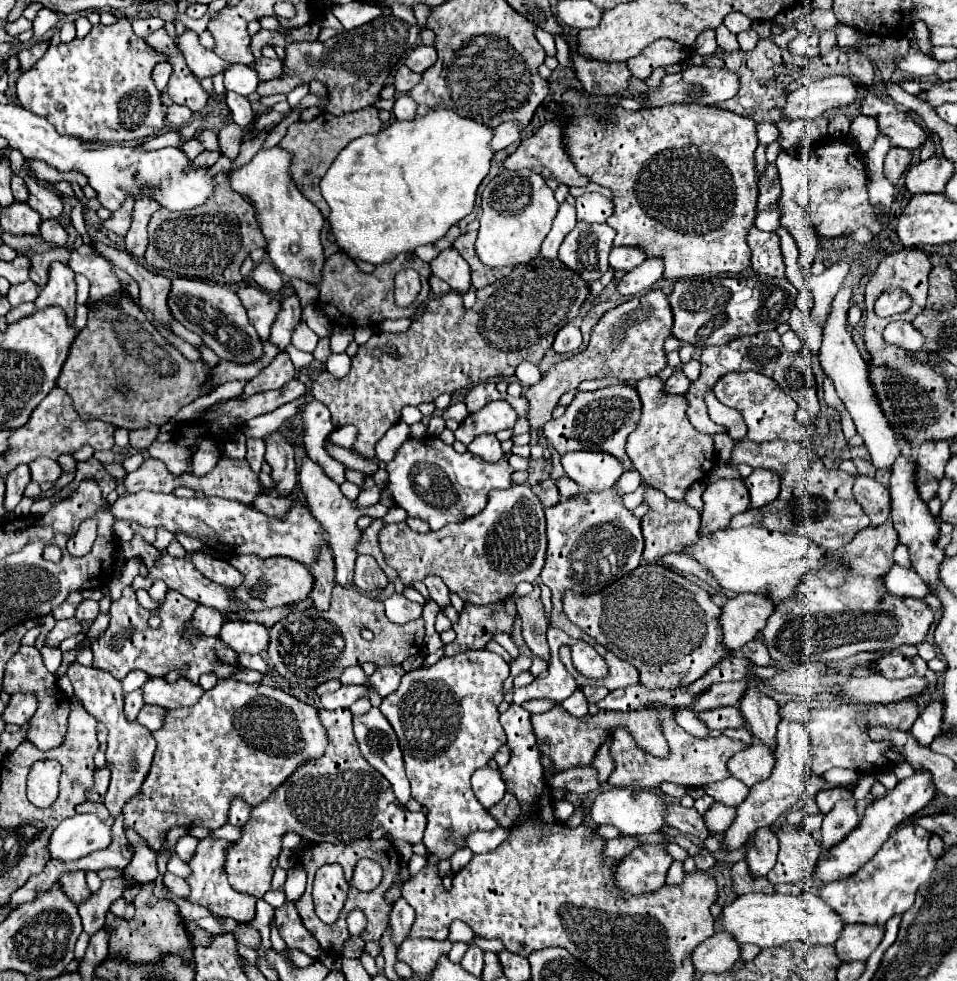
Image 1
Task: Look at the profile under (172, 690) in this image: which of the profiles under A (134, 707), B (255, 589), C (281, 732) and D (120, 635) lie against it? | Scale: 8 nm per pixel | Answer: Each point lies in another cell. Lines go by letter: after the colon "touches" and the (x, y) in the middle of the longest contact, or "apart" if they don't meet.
A: touches (142, 696)
B: apart
C: touches (187, 706)
D: touches (189, 680)

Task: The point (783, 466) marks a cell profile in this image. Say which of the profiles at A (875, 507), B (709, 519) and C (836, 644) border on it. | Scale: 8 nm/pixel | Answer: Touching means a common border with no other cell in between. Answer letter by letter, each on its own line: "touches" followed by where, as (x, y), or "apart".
A: touches (858, 503)
B: touches (736, 514)
C: touches (851, 540)

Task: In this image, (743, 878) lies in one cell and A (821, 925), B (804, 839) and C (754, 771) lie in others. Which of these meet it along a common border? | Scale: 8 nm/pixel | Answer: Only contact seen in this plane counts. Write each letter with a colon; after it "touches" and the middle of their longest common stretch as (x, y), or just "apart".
A: touches (756, 891)
B: touches (769, 881)
C: apart

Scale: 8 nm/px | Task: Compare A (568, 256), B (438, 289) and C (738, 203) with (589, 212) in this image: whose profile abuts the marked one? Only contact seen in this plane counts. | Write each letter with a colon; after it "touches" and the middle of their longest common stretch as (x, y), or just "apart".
A: touches (591, 224)
B: apart
C: touches (612, 209)

